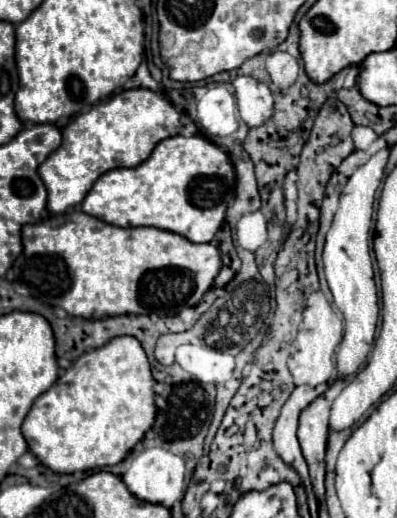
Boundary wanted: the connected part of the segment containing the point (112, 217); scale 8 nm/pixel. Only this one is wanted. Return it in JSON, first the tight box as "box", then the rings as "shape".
{"box":[85,136,235,242],"shape":[[[171,136],[135,168],[105,172],[85,196],[85,214],[121,228],[153,226],[185,236],[191,242],[211,242],[225,222],[225,210],[235,194],[235,174],[229,154],[207,138]]]}

